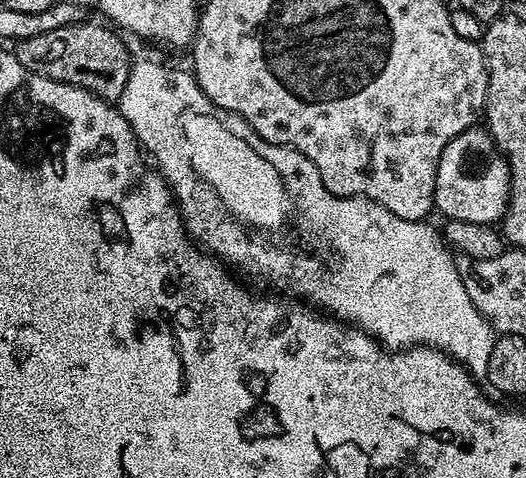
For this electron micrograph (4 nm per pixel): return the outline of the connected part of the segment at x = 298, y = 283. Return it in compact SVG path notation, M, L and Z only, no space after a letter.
M135 59L130 65L124 94L120 94L116 107L122 113L123 118L132 126L139 145L149 155L150 152L154 155L154 160L158 163L156 165L157 171L170 185L174 193L178 210L182 213L182 224L191 240L209 252L210 255L218 257L223 265L229 266L231 269L239 268L244 275L255 276L256 279L263 280L266 284L275 284L278 287L275 289L285 290L291 297L329 314L333 319L362 329L391 350L405 350L415 346L439 348L447 356L451 356L458 363L464 365L470 371L471 376L475 378L485 377L496 333L490 327L490 323L482 317L480 310L476 310L476 306L472 306L472 298L468 298L468 290L464 290L464 282L460 278L458 267L454 265L451 249L443 242L439 229L437 232L430 225L430 222L401 220L396 218L396 214L392 214L392 210L384 210L384 206L371 200L365 200L362 196L334 196L322 185L320 174L311 160L304 158L304 154L300 154L295 148L286 148L283 144L270 144L250 129L247 120L241 120L234 112L217 108L200 90L200 86L194 81L194 77L189 71L181 72L178 68L157 64L154 60Z

